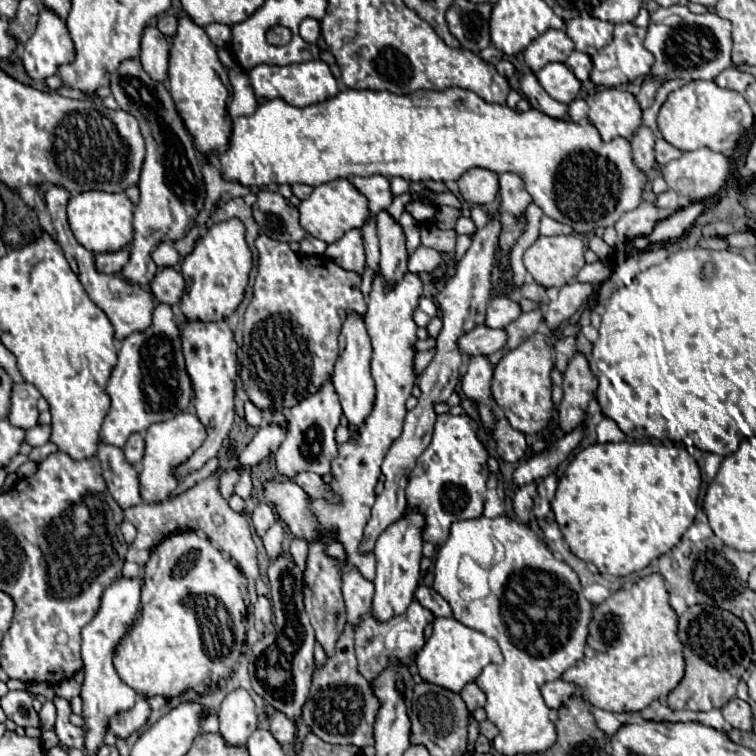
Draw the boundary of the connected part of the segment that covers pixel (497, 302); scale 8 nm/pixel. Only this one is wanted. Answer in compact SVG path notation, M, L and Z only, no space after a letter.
M494 295L492 301L488 303L486 309L486 327L492 329L504 329L508 323L512 323L516 317L520 317L520 305L514 303L510 297L504 295Z

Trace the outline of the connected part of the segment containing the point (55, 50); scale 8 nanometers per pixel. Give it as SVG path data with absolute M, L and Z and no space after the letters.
M42 7L40 9L40 19L38 19L38 27L34 31L34 35L24 43L24 53L20 55L22 63L24 63L24 69L26 69L26 75L34 81L44 81L46 77L52 77L58 73L60 65L66 65L66 63L72 63L76 57L74 53L74 43L70 39L70 33L68 33L68 27L66 23L56 15L52 13L50 9Z

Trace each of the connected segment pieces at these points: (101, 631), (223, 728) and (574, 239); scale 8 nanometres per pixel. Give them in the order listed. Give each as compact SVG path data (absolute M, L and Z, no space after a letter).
M120 577L116 583L104 589L100 599L100 609L96 617L82 629L82 659L84 659L84 673L86 679L82 683L80 697L84 699L84 729L86 729L86 753L98 751L102 745L102 737L108 731L108 719L120 711L126 711L136 701L136 691L128 687L116 673L112 665L112 655L118 645L118 641L126 635L126 631L132 627L134 619L140 611L140 587L142 579L134 577Z
M236 689L226 695L220 711L220 735L228 745L244 747L252 731L258 727L256 705L244 689Z
M578 235L538 237L524 253L524 265L542 287L562 287L584 267L584 243Z

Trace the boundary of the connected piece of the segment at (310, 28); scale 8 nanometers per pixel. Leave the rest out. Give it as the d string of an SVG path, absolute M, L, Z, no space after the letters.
M304 19L300 23L300 37L306 43L316 43L320 37L320 23L316 19Z

